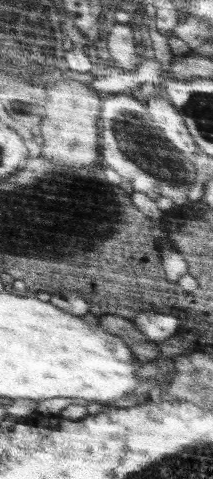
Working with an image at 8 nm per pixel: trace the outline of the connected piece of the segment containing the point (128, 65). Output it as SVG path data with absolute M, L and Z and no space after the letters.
M115 22L106 35L106 40L109 53L120 71L133 72L142 64L141 57L135 52L136 42L129 23Z

